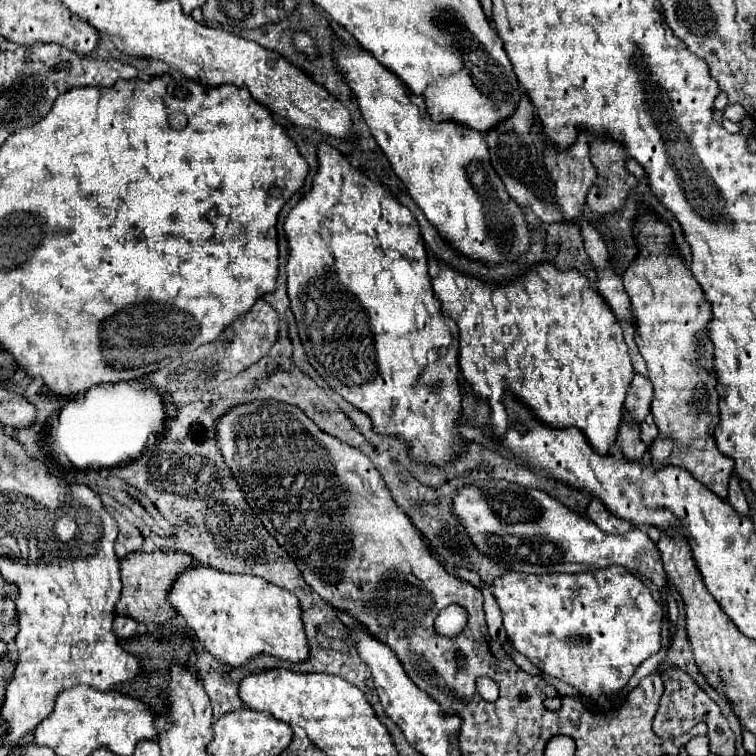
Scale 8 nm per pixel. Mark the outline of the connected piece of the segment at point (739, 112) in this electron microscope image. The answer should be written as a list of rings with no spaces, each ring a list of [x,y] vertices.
[[[728,105],[726,107],[726,111],[724,111],[724,117],[726,119],[730,119],[730,121],[734,121],[734,123],[740,123],[744,117],[746,117],[746,111],[744,111],[744,107],[742,105]]]

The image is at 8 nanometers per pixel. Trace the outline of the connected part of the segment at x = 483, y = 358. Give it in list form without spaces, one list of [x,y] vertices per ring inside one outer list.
[[[540,263],[514,283],[494,287],[458,273],[448,265],[440,265],[440,273],[432,285],[436,299],[442,303],[442,313],[454,319],[460,329],[458,359],[462,377],[478,397],[486,397],[490,405],[490,425],[498,439],[502,439],[510,427],[506,405],[502,401],[502,397],[510,393],[518,403],[528,407],[540,423],[554,429],[578,427],[600,455],[610,453],[622,421],[622,407],[630,379],[634,377],[634,367],[620,323],[584,275],[576,269],[558,271],[552,263]]]

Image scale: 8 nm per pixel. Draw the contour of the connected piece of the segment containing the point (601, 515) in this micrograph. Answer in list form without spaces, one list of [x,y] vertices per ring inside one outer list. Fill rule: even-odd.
[[[594,499],[594,501],[590,503],[586,515],[588,515],[588,519],[592,519],[592,521],[594,521],[602,531],[606,531],[606,533],[626,533],[626,531],[634,529],[634,525],[632,525],[630,521],[624,521],[624,519],[612,515],[612,513],[600,503],[600,499]]]

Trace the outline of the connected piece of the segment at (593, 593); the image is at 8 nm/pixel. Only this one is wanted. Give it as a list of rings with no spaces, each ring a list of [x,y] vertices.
[[[612,565],[586,573],[528,575],[510,571],[494,581],[494,597],[504,617],[504,629],[512,647],[526,655],[546,675],[556,677],[586,697],[614,697],[634,675],[636,667],[658,653],[662,607],[652,599],[648,587],[624,567]]]

